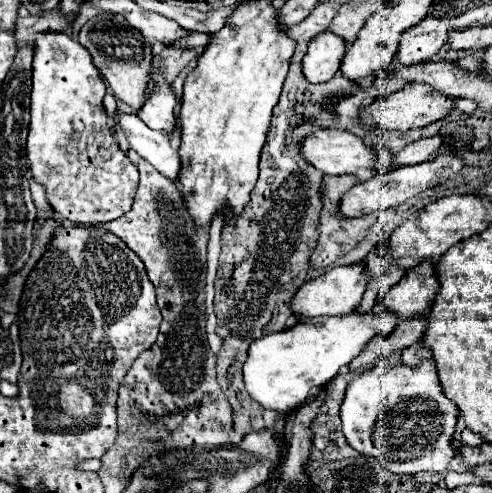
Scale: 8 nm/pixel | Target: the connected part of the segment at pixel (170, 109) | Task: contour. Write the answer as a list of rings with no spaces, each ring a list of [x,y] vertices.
[[[158,60],[158,68],[160,72],[156,74],[154,82],[156,82],[156,92],[152,92],[144,106],[142,106],[142,112],[138,114],[140,120],[150,126],[152,130],[156,132],[162,132],[164,136],[170,136],[172,130],[176,128],[176,120],[174,120],[174,106],[178,104],[176,102],[176,94],[174,94],[174,88],[172,84],[166,84],[166,78],[162,76],[162,70],[164,70],[164,64],[162,60]]]

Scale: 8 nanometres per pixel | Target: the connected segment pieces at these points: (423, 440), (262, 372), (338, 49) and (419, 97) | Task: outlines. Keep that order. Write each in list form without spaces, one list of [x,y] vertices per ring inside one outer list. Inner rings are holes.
[[[434,362],[404,366],[374,366],[356,376],[340,406],[342,432],[348,444],[366,456],[386,460],[394,474],[416,474],[422,470],[444,472],[454,460],[450,438],[454,434],[458,408],[442,394]]]
[[[350,312],[348,316],[320,316],[312,322],[298,322],[296,326],[262,336],[248,348],[248,360],[244,362],[244,386],[250,398],[268,410],[290,414],[304,404],[316,388],[320,390],[330,382],[342,366],[348,366],[362,348],[376,336],[388,336],[396,326],[396,318],[390,314],[364,314]]]
[[[330,32],[318,34],[308,44],[308,52],[302,60],[302,74],[312,84],[328,82],[338,72],[344,52],[346,44],[342,38]]]
[[[412,82],[406,88],[394,92],[386,98],[378,98],[376,102],[372,102],[366,108],[360,108],[358,118],[366,128],[382,126],[382,128],[388,128],[392,132],[408,132],[414,128],[424,128],[436,120],[442,120],[450,110],[452,110],[452,98],[440,94],[434,88],[428,88],[428,84]]]

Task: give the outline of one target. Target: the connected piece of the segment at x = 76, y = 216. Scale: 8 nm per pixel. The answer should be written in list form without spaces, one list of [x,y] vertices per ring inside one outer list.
[[[38,32],[34,40],[34,60],[32,60],[32,104],[30,104],[30,132],[28,132],[28,160],[32,166],[32,176],[46,188],[50,206],[60,214],[60,218],[72,224],[104,224],[130,210],[138,188],[138,170],[122,154],[114,136],[106,124],[106,112],[102,98],[106,94],[106,84],[100,80],[98,68],[90,60],[90,52],[72,40],[66,32]]]

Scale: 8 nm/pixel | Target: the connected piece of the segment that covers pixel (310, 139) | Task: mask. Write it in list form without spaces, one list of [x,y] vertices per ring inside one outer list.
[[[318,130],[314,134],[308,134],[300,142],[300,156],[318,168],[324,174],[356,174],[358,168],[378,168],[380,172],[388,172],[392,164],[392,156],[388,152],[382,152],[380,158],[372,152],[370,146],[366,146],[360,138],[346,130]]]

